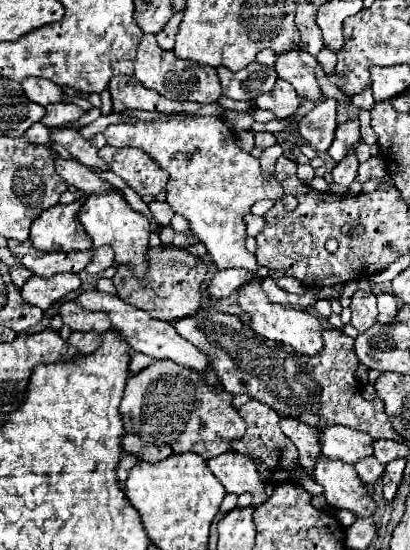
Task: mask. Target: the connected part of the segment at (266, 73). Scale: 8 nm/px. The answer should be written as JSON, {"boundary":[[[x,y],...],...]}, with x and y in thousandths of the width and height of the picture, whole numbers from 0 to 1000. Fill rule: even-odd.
{"boundary":[[[610,115],[585,129],[561,129],[551,122],[532,122],[527,129],[541,169],[585,184],[620,184],[629,173],[663,165],[668,147],[678,144],[663,122],[634,122],[629,115]]]}

